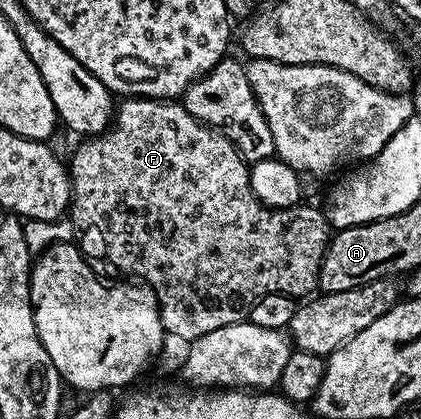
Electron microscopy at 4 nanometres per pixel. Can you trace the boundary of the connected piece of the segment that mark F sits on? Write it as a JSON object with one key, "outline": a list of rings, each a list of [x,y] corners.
{"outline":[[[130,97],[122,100],[116,106],[115,112],[111,118],[111,127],[106,129],[104,133],[99,133],[90,136],[77,150],[73,153],[73,158],[68,158],[67,168],[69,170],[69,180],[73,182],[73,200],[71,202],[71,220],[73,222],[74,230],[81,231],[81,229],[101,229],[101,241],[105,244],[105,253],[109,256],[109,261],[117,269],[126,269],[129,273],[138,273],[142,277],[144,284],[152,289],[155,296],[157,296],[157,310],[161,313],[161,322],[165,328],[166,334],[170,338],[178,337],[182,343],[188,343],[199,339],[199,335],[207,335],[207,331],[216,331],[219,327],[227,327],[231,323],[239,323],[246,320],[249,316],[249,306],[257,301],[263,295],[268,293],[287,293],[294,299],[305,299],[310,296],[317,289],[317,276],[319,275],[319,267],[325,258],[325,249],[329,246],[329,238],[331,236],[331,226],[327,220],[326,214],[321,213],[317,209],[312,209],[306,203],[300,203],[289,209],[269,209],[252,193],[251,179],[249,178],[250,166],[241,158],[241,153],[234,147],[232,143],[227,140],[223,134],[218,133],[215,129],[210,129],[209,126],[204,125],[202,121],[196,121],[195,118],[185,109],[184,104],[178,103],[173,99],[154,99],[152,97]]]}

